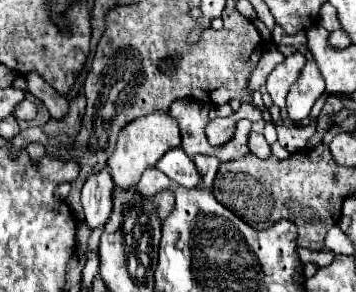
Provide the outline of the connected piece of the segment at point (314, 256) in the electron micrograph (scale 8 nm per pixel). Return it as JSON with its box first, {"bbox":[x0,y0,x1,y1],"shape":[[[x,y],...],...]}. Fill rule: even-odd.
{"bbox":[297,247,335,267],"shape":[[[298,247],[297,252],[300,259],[305,258],[305,264],[313,263],[318,267],[329,265],[335,258],[335,254],[328,250],[310,251],[305,248]]]}

